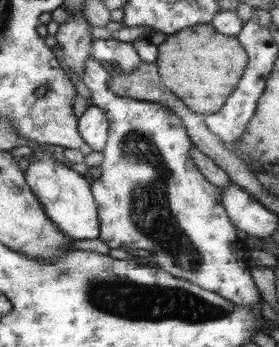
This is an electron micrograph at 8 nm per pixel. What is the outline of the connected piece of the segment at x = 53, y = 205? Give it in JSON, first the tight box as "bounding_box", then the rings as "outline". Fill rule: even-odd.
{"bounding_box":[23,149,100,240],"outline":[[[38,149],[33,151],[34,161],[29,163],[23,173],[26,175],[28,186],[34,191],[39,202],[42,203],[48,218],[55,223],[64,235],[68,235],[73,240],[93,240],[98,239],[100,233],[98,203],[94,203],[95,197],[90,193],[90,182],[74,169],[62,165],[56,161],[50,153],[42,152]]]}

